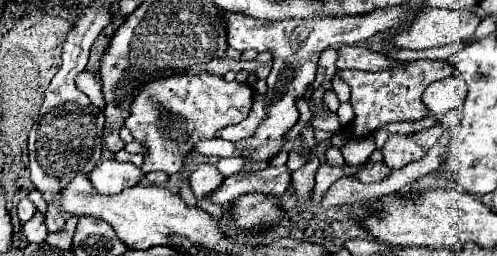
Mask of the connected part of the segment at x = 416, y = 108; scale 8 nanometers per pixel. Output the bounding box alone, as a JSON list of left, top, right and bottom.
[339,60,452,138]

